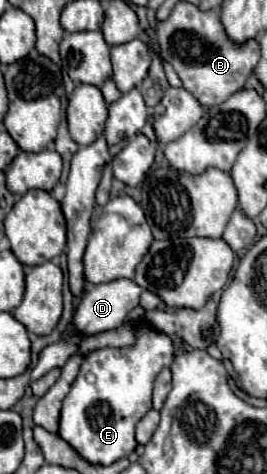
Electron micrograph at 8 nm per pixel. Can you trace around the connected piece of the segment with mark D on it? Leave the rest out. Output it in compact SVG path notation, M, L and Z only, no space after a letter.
M129 278L91 286L77 306L73 324L79 332L95 334L119 328L127 314L139 306L141 292L141 286Z

